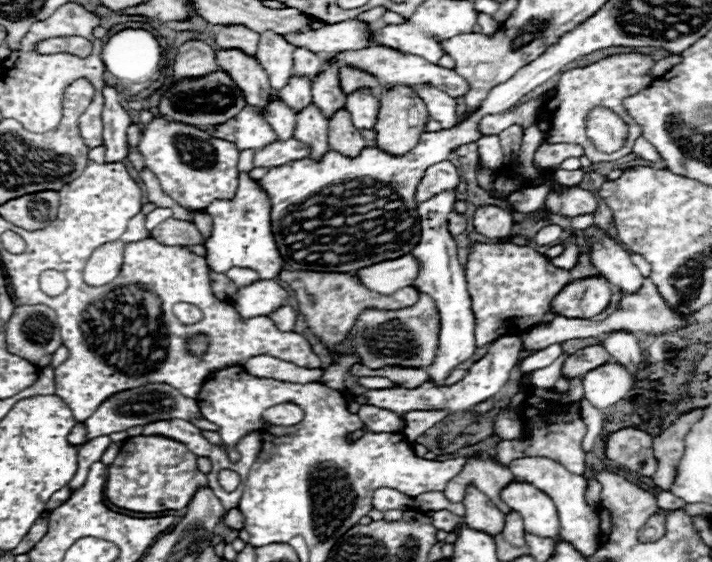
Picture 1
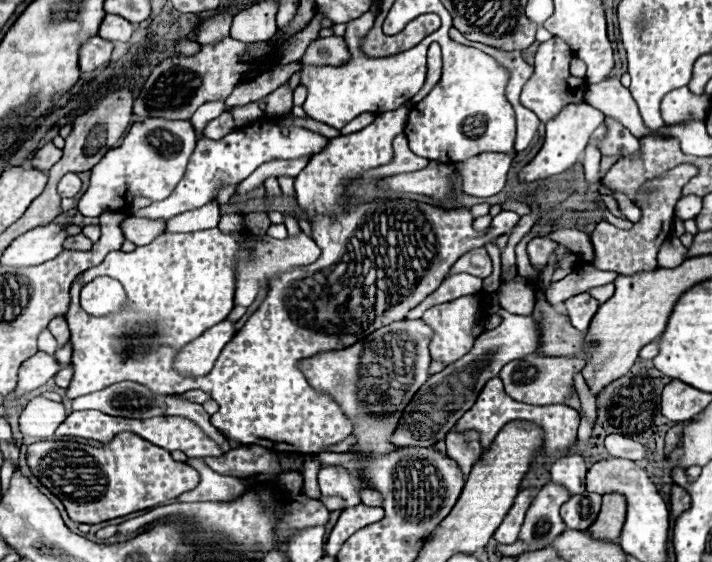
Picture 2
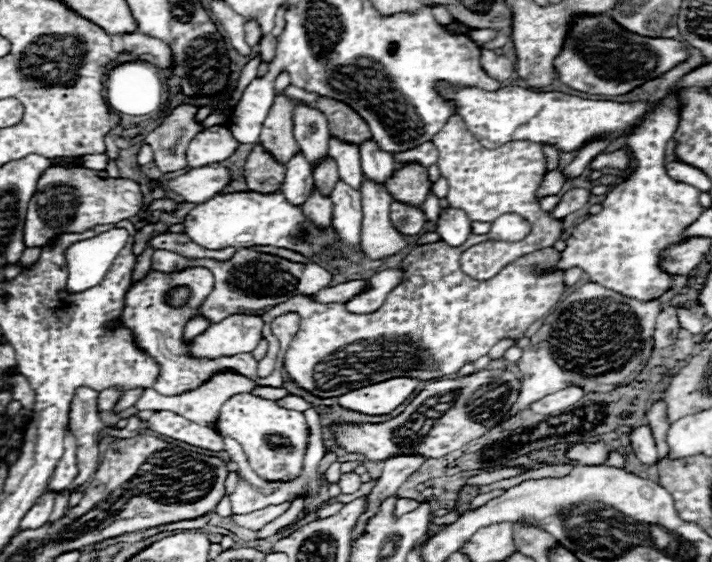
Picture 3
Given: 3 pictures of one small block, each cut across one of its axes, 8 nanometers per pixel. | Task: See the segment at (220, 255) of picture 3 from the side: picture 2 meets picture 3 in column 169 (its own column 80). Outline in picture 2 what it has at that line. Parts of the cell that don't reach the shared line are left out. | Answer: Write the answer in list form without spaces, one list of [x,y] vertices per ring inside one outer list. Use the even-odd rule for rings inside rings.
[[[76,234],[76,236],[68,236],[62,246],[64,246],[66,250],[84,250],[84,252],[86,252],[86,250],[92,248],[92,242],[90,242],[86,236]]]

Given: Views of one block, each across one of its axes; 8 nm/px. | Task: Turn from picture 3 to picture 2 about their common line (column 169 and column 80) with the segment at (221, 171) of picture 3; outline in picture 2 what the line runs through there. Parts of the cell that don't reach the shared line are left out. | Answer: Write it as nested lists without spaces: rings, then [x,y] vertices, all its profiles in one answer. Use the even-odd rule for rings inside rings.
[[[66,174],[58,184],[58,194],[62,198],[74,198],[80,192],[80,186],[82,186],[82,182],[80,182],[78,174]]]

